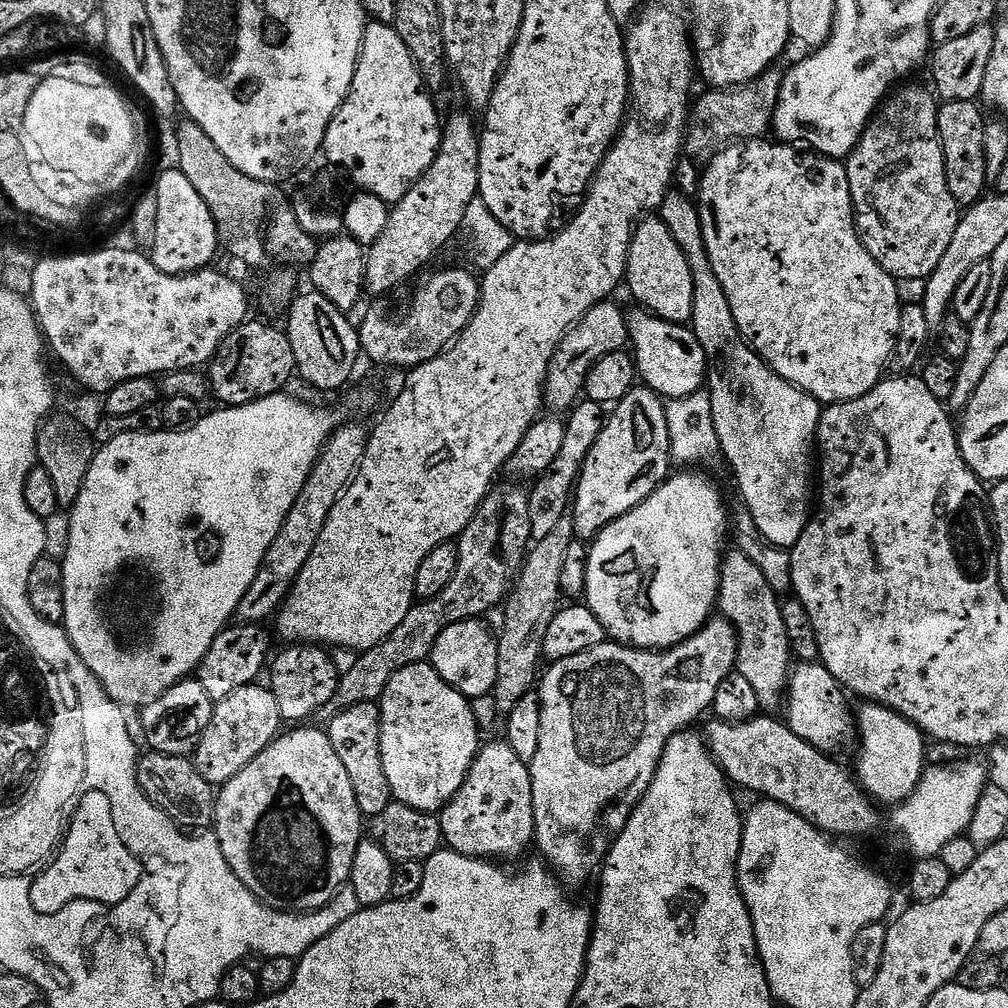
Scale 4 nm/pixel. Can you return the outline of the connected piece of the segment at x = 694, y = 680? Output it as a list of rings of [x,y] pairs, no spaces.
[[[705,626],[681,644],[663,650],[605,642],[587,648],[582,654],[555,661],[545,676],[543,673],[538,684],[542,731],[538,754],[534,754],[530,765],[536,827],[534,844],[552,859],[551,867],[557,873],[565,872],[572,880],[583,878],[588,868],[583,856],[584,839],[595,830],[596,819],[639,780],[644,786],[652,781],[670,738],[691,729],[692,723],[711,709],[722,678],[735,669],[736,649],[735,643],[716,644],[715,630]]]

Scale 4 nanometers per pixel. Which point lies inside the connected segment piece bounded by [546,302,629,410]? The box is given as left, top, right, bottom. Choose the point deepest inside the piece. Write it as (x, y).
(604, 329)

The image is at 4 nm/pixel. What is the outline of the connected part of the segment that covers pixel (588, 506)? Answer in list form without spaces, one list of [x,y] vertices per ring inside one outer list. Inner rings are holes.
[[[647,386],[633,387],[607,417],[598,442],[590,450],[574,489],[572,525],[581,541],[596,539],[607,524],[634,510],[668,479],[672,464],[666,404]]]

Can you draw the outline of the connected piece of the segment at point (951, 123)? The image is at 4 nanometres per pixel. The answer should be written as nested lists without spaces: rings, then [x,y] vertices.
[[[949,100],[939,105],[938,130],[940,145],[944,151],[946,166],[946,186],[950,186],[950,194],[961,206],[971,206],[985,199],[984,187],[990,184],[986,170],[986,154],[984,153],[985,113],[976,100]]]

